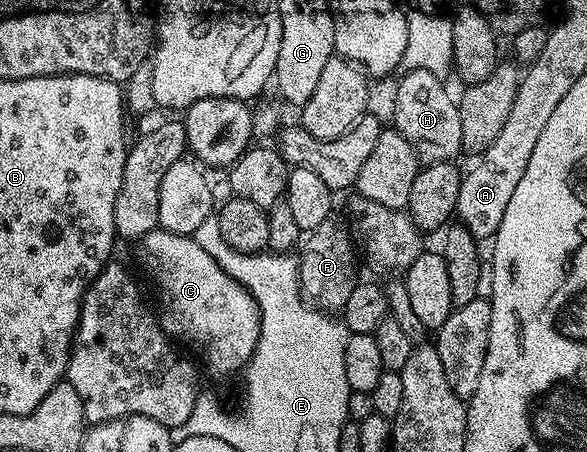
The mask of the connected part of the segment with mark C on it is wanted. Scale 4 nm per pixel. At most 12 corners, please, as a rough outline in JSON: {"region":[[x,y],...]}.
{"region":[[157,228],[138,257],[166,336],[216,376],[256,351],[262,313],[193,236]]}

